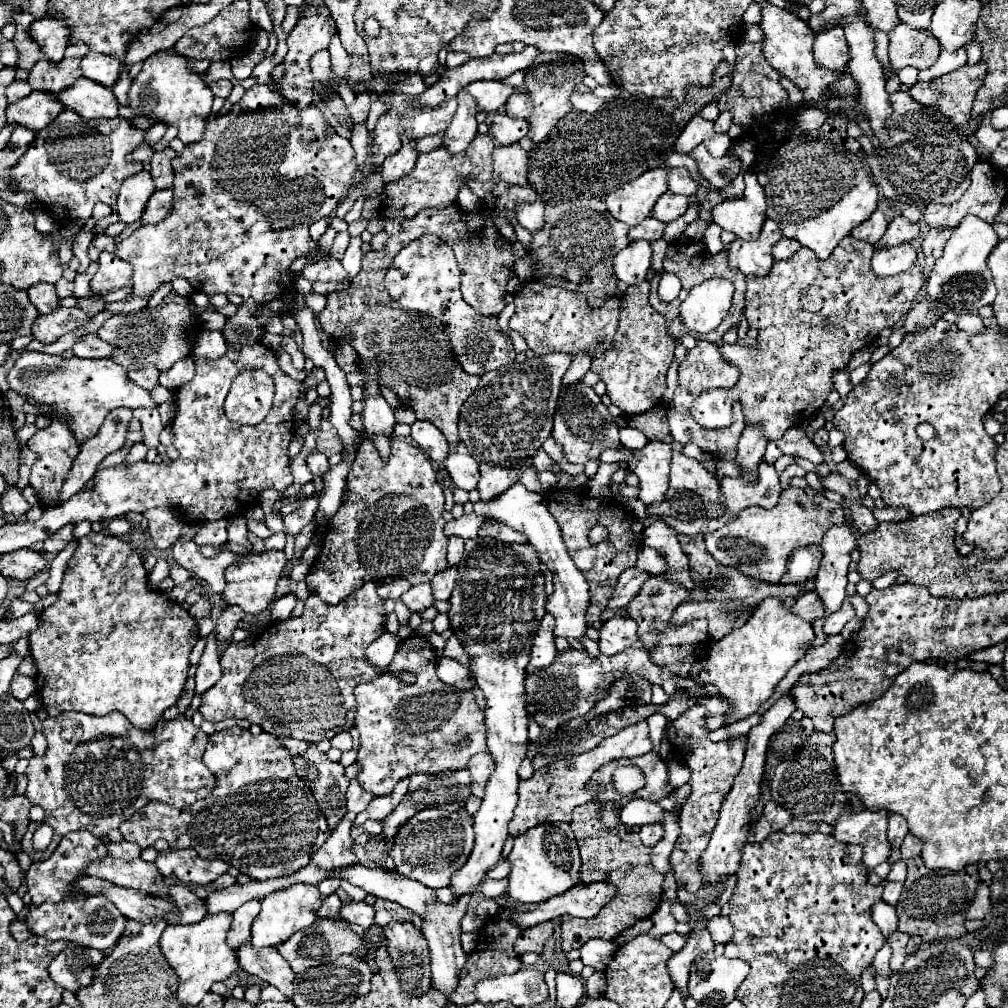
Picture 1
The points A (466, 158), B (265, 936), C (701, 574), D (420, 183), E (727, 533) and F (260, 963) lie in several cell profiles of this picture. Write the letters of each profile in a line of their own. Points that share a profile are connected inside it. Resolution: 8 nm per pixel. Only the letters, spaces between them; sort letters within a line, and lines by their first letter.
A D
B
C
E
F

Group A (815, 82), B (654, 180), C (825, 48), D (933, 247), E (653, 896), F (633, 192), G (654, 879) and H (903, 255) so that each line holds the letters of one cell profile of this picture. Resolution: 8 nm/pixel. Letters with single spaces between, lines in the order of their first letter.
A
B F
C
D
E G
H

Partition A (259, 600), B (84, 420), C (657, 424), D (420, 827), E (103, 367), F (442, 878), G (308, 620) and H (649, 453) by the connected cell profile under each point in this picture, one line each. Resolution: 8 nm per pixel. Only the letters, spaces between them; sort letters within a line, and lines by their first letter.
A
B E
C
D F
G
H

